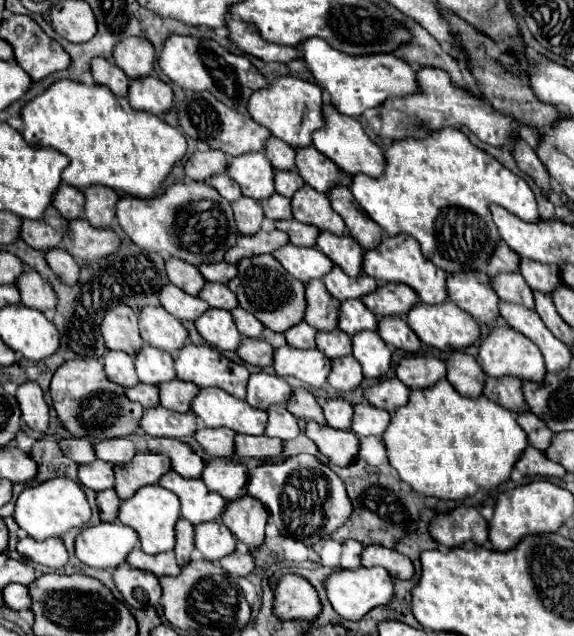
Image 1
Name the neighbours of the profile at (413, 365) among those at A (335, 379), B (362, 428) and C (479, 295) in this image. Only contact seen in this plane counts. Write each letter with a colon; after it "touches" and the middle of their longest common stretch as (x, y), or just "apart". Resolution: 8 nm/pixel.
A: apart
B: apart
C: apart

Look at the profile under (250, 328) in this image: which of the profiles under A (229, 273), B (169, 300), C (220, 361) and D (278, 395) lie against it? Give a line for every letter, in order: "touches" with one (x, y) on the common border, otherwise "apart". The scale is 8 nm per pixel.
A: apart
B: apart
C: apart
D: apart

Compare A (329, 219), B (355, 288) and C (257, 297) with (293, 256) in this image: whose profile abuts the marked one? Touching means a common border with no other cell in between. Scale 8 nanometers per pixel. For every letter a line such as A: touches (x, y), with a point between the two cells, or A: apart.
A: apart
B: touches (328, 272)
C: touches (287, 270)

